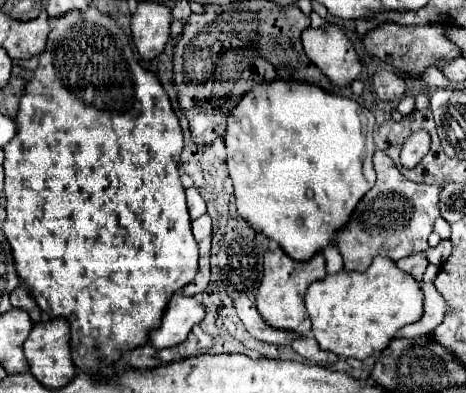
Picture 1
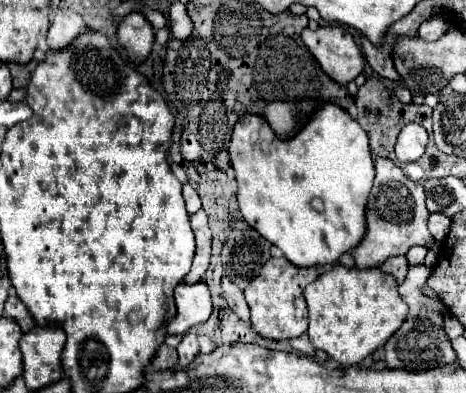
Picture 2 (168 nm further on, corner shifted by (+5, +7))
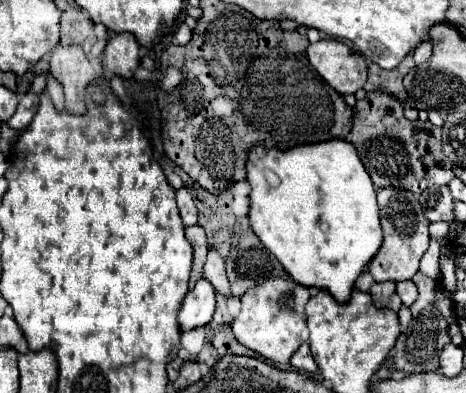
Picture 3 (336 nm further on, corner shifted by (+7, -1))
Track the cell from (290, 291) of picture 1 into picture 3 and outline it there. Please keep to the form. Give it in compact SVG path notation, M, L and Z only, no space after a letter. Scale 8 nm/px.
M288 278L264 280L264 284L250 288L242 296L240 314L230 324L236 342L254 350L256 354L264 356L270 362L288 364L292 354L300 348L300 344L308 340L306 312L304 312L304 306L308 300L310 300L308 288L294 284Z

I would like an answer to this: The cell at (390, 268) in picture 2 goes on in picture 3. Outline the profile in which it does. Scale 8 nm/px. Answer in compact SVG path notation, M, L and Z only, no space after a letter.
M376 282L376 284L372 284L370 296L372 296L376 308L388 308L388 310L398 312L400 306L402 306L402 302L400 302L400 298L396 294L396 284L392 284L392 282L384 282L384 284Z

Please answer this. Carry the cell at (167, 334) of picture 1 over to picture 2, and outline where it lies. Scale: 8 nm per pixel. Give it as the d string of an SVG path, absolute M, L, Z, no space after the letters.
M204 282L196 284L178 284L174 290L176 300L176 316L166 324L168 334L186 334L192 326L208 320L212 312L210 292Z

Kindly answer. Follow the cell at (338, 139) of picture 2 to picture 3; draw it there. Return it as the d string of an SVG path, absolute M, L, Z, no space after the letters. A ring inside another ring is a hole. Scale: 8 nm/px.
M344 140L306 144L290 150L258 146L252 148L248 156L246 172L252 186L248 220L260 242L280 260L296 284L304 284L306 288L324 288L336 296L340 304L348 302L358 276L366 270L384 240L376 192L356 148ZM322 222L326 222L326 230L320 228Z

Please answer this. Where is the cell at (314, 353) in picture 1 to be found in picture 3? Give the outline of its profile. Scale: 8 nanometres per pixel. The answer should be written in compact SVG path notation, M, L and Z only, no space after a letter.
M304 342L304 344L302 344L298 350L296 350L296 354L292 356L290 364L292 364L294 368L298 368L298 370L308 372L308 374L314 374L314 372L318 370L318 366L316 366L314 358L310 356L310 346L308 346L306 342Z

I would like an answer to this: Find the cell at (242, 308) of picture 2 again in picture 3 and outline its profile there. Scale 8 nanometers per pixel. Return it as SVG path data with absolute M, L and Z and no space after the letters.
M214 248L208 250L208 258L204 264L204 278L208 278L220 294L230 296L230 284L226 278L226 264L224 264L224 258Z

